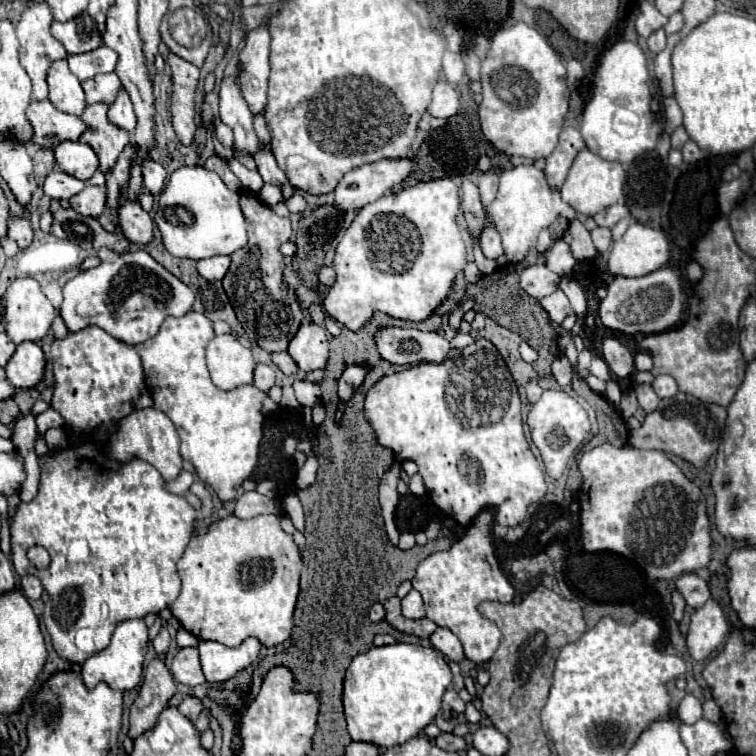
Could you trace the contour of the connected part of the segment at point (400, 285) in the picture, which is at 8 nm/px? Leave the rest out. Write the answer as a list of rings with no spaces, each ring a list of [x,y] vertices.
[[[442,177],[416,183],[414,187],[402,189],[398,193],[382,195],[378,201],[358,211],[356,219],[336,247],[336,281],[324,297],[324,307],[330,317],[352,331],[358,331],[374,311],[384,311],[390,317],[408,321],[424,321],[434,313],[434,309],[450,293],[456,273],[468,263],[462,233],[456,225],[456,215],[460,211],[460,189],[453,180],[452,177]]]

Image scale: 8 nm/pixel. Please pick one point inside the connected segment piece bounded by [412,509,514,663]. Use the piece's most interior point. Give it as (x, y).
(453, 583)

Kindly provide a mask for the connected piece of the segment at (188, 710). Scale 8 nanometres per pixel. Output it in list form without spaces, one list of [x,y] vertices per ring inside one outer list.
[[[186,697],[186,699],[178,705],[178,711],[180,711],[186,719],[190,719],[192,723],[196,723],[196,719],[198,719],[198,715],[200,715],[200,711],[202,711],[202,703],[200,703],[200,699],[196,699],[196,697]]]

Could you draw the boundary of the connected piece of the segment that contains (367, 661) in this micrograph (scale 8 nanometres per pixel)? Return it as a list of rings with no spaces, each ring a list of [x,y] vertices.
[[[394,643],[372,647],[352,659],[344,679],[344,713],[352,741],[390,749],[406,743],[436,717],[442,695],[454,675],[434,647]]]

